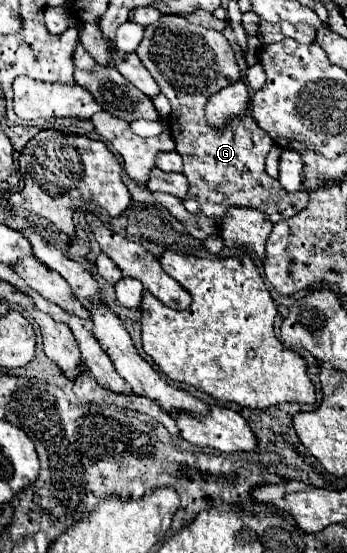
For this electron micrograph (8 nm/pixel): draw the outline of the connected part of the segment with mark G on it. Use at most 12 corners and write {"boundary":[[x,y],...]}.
{"boundary":[[183,16],[145,28],[137,54],[171,102],[189,212],[309,204],[267,176],[274,142],[252,117],[207,124],[241,78],[221,32]]}

